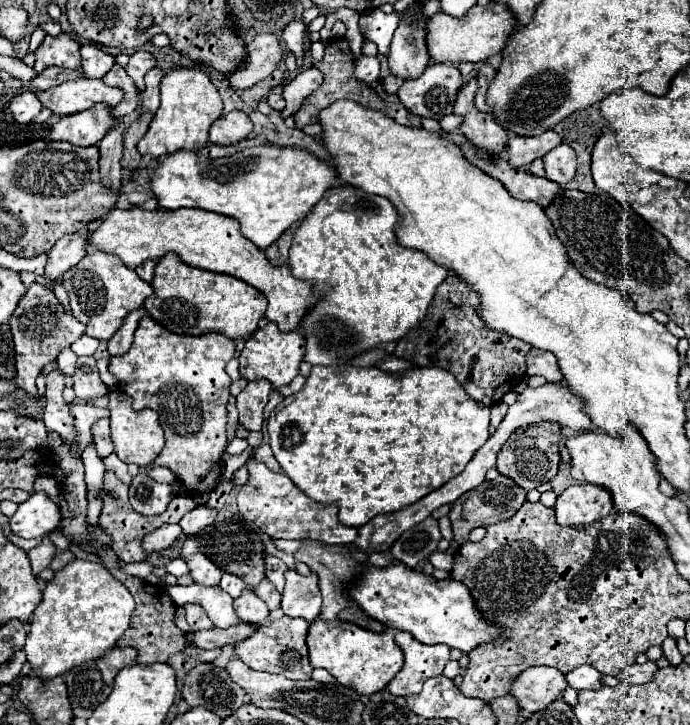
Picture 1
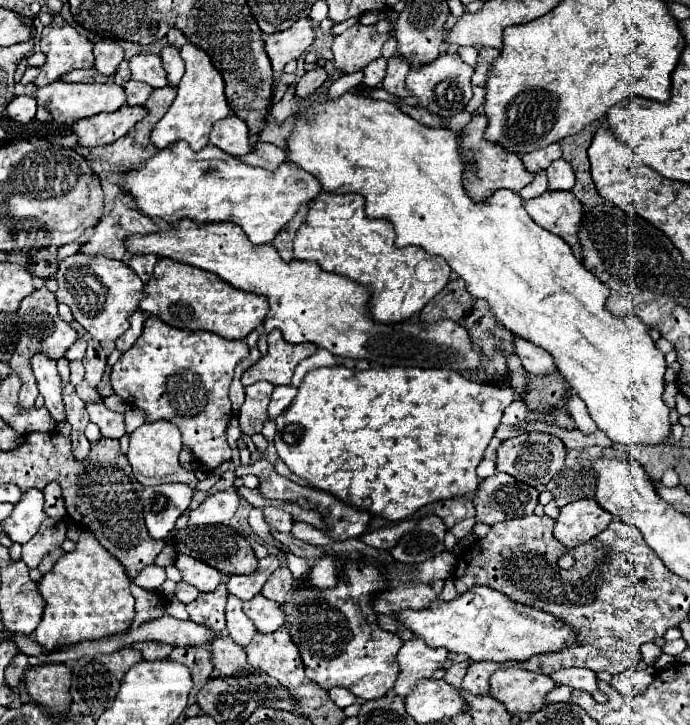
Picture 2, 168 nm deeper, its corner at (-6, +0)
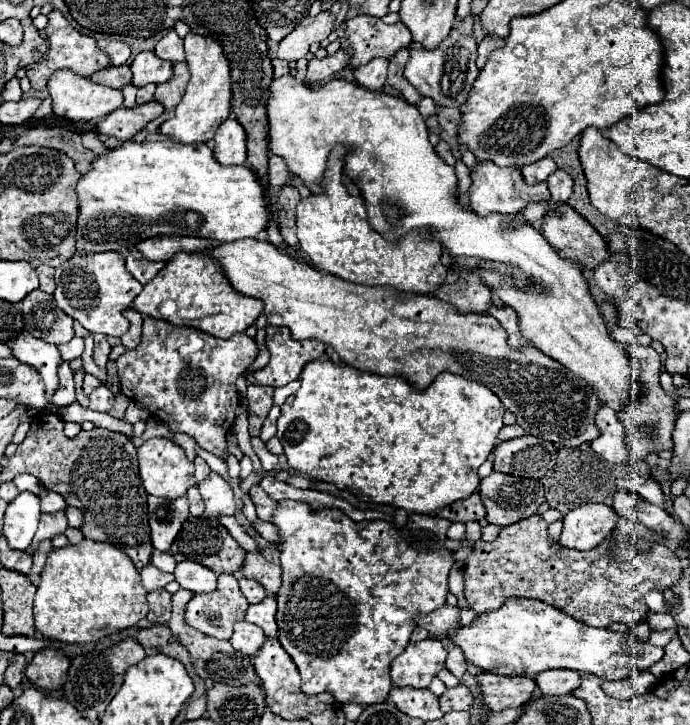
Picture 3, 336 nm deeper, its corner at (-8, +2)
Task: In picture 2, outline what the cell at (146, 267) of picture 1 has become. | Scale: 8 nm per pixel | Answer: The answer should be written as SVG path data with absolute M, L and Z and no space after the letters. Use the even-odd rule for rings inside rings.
M136 254L136 256L128 256L128 264L132 270L136 270L136 274L140 276L140 280L146 284L154 266L158 262L158 256L152 256L152 254Z

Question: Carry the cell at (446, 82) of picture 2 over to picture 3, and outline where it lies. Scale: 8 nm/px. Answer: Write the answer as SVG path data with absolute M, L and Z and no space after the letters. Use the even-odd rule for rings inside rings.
M456 28L436 50L410 50L410 60L404 68L404 78L422 94L436 102L436 106L460 108L478 76L476 68L476 38L474 34L462 34Z

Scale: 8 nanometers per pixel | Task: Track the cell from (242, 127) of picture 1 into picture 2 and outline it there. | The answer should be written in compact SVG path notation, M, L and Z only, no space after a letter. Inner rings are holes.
M228 116L216 122L210 134L210 142L232 156L242 156L252 150L248 142L248 126L238 116Z

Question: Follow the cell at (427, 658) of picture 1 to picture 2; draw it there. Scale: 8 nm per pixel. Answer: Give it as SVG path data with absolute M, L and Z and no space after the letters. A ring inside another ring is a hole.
M410 638L408 642L402 644L398 652L400 676L398 682L394 684L394 692L406 698L422 678L430 678L436 670L444 666L446 660L448 660L446 648L430 648L422 638Z

